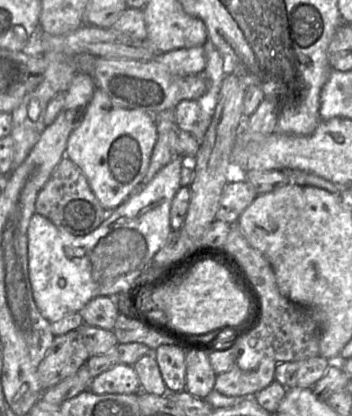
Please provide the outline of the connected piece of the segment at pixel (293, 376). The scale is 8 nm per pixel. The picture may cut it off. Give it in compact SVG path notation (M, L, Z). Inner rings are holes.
M323 356L302 361L282 362L276 366L274 378L287 389L312 388L334 363Z

